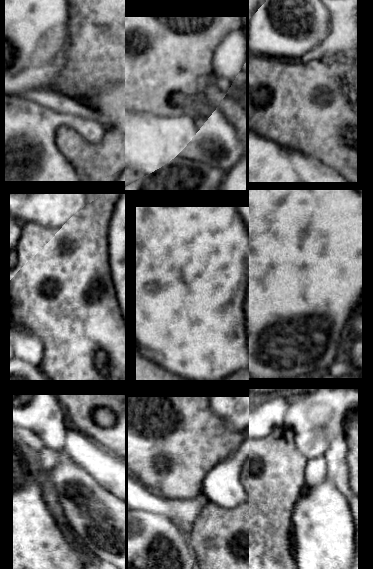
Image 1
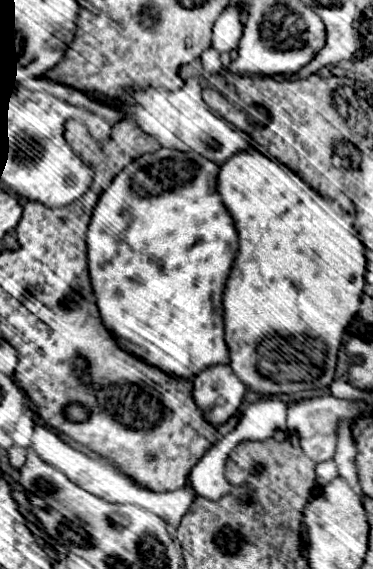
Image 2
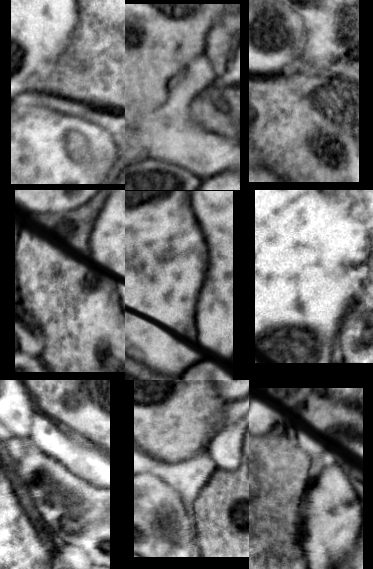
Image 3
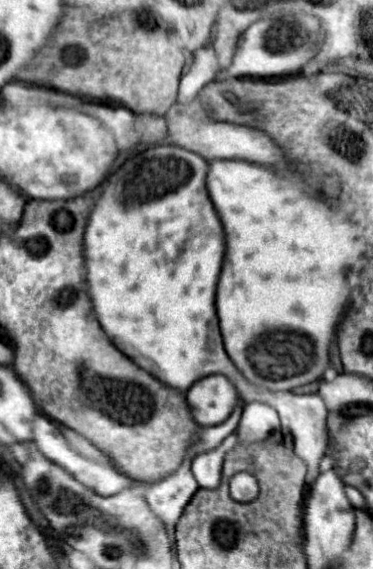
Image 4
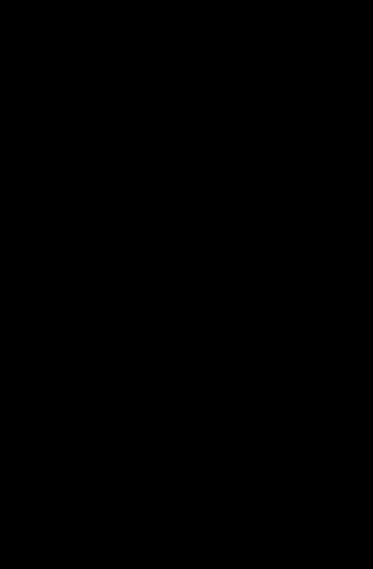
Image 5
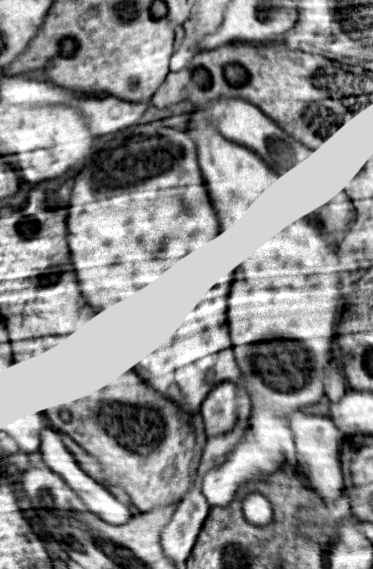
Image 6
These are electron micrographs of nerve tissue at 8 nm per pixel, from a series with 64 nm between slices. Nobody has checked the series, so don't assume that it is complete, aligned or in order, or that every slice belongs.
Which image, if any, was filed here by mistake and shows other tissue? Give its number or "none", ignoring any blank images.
none

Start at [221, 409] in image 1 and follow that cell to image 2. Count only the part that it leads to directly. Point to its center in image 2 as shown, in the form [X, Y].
[217, 392]

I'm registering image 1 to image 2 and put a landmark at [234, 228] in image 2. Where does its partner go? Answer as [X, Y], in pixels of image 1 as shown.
[248, 239]

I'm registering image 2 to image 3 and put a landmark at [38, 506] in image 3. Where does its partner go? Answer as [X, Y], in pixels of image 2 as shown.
[34, 513]

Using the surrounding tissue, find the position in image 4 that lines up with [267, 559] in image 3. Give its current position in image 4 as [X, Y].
[267, 558]

